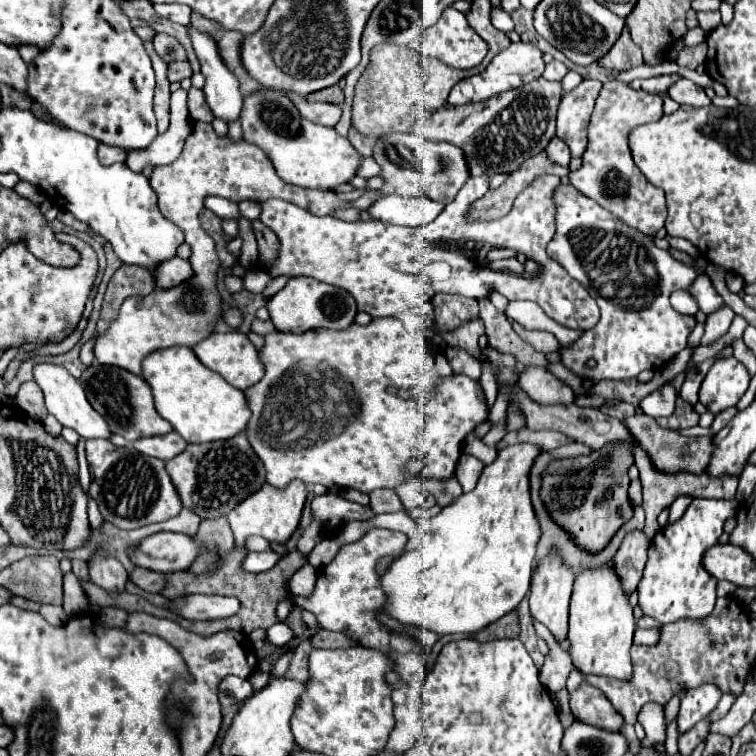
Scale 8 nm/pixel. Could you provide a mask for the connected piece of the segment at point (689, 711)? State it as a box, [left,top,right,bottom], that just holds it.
[679,683,721,733]

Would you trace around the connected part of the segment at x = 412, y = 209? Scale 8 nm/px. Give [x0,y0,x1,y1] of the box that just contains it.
[369,195,443,227]

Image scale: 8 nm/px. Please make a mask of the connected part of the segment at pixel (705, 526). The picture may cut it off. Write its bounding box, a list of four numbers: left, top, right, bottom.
[639,499,737,623]

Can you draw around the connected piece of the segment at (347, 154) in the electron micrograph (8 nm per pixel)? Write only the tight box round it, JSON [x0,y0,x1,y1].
[241,87,363,191]

